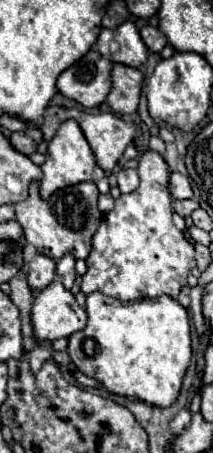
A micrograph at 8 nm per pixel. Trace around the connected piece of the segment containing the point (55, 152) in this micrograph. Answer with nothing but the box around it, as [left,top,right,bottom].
[39,119,95,199]

